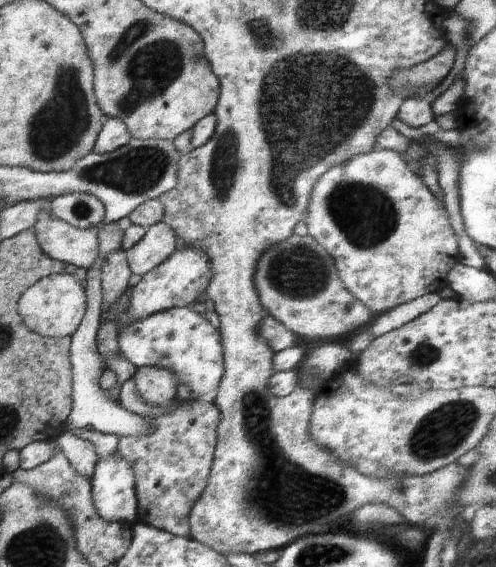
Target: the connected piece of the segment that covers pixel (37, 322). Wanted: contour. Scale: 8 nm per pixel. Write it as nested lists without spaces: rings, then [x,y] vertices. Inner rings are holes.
[[[81,270],[74,274],[43,277],[21,295],[17,305],[25,326],[45,338],[71,337],[78,329],[86,308],[87,295]]]

